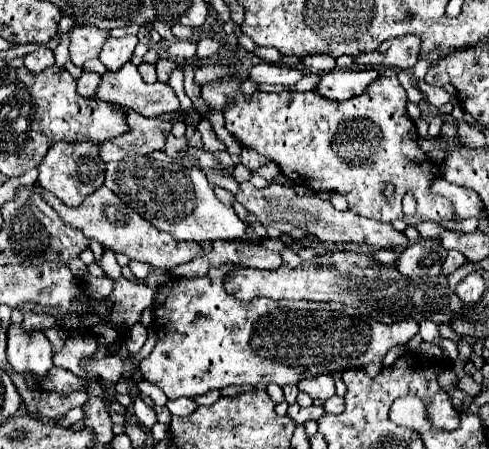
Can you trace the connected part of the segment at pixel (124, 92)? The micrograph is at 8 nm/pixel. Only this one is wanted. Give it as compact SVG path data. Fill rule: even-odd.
M127 63L127 67L115 75L103 75L99 85L99 99L119 103L121 107L129 107L145 117L159 117L179 109L179 99L171 85L159 81L147 85L133 63Z

